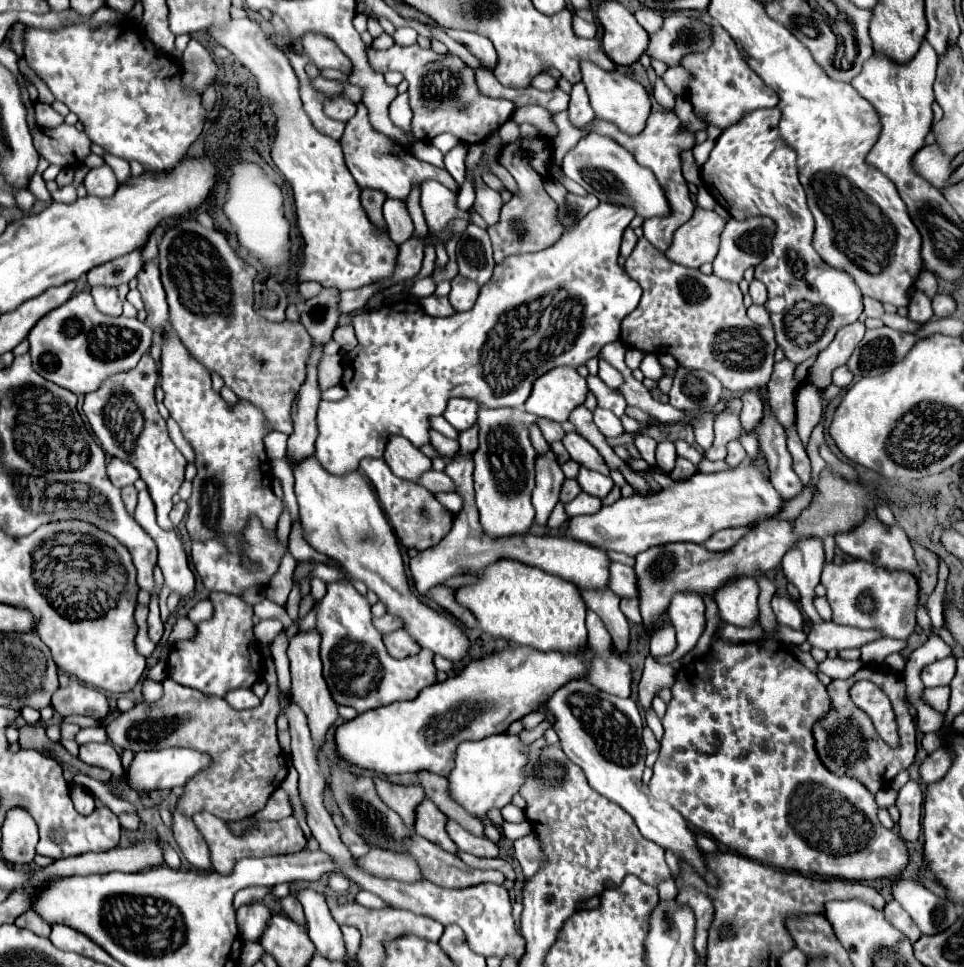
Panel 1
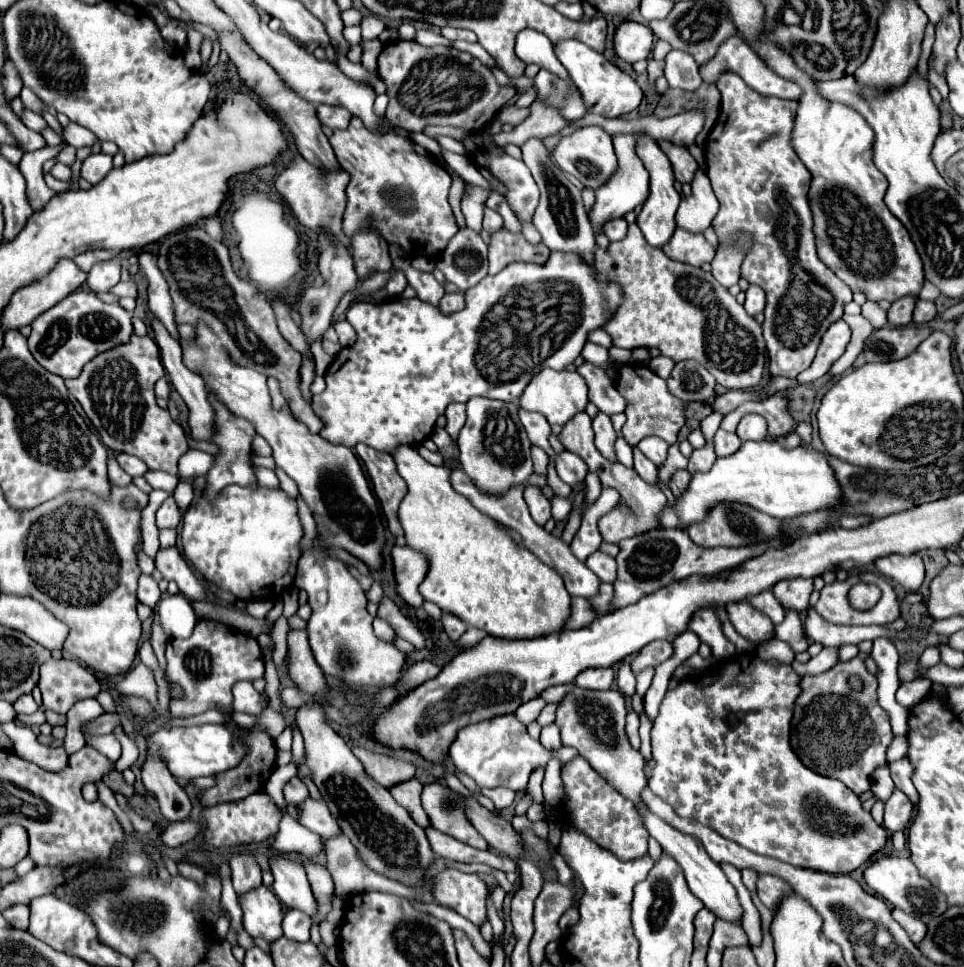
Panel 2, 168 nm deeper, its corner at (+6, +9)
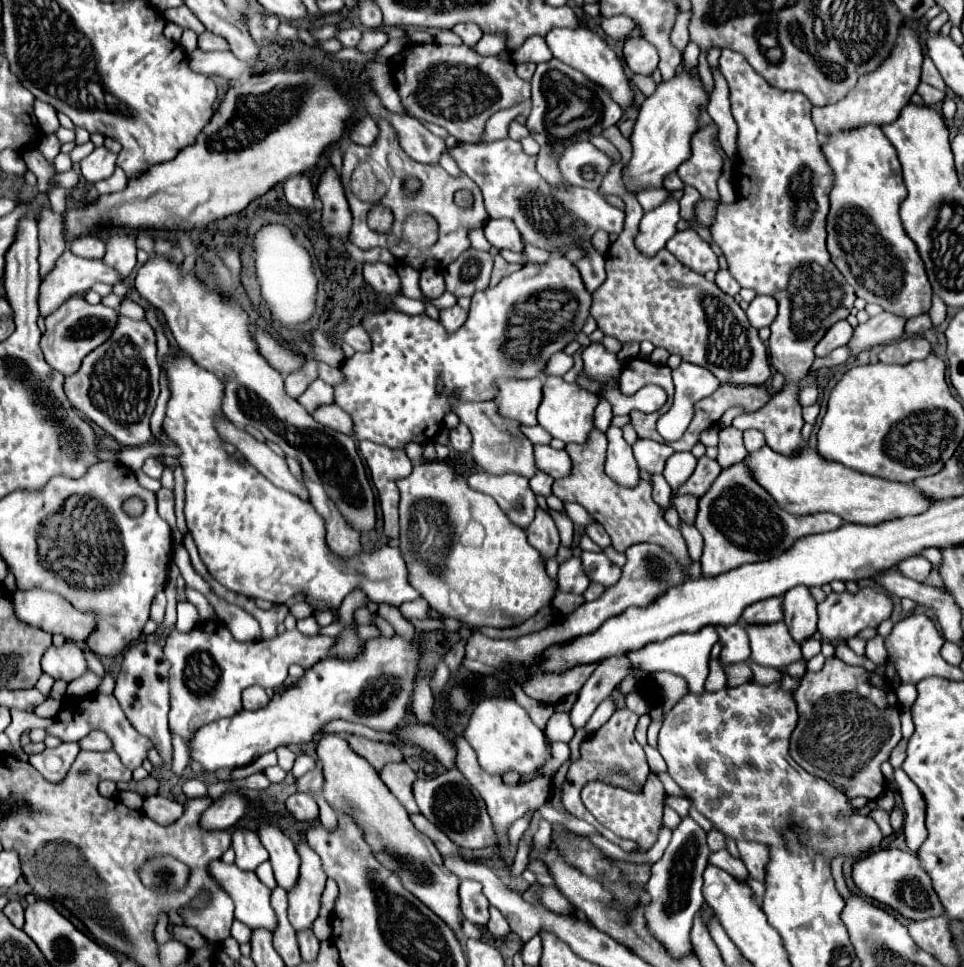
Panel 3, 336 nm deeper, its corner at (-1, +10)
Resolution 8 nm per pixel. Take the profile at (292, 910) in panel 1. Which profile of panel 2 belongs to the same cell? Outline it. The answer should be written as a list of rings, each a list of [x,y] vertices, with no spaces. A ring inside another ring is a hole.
[[[288,909],[282,921],[282,931],[284,931],[284,937],[298,943],[306,943],[310,941],[310,925],[312,925],[312,919],[306,913],[300,913],[298,909]]]

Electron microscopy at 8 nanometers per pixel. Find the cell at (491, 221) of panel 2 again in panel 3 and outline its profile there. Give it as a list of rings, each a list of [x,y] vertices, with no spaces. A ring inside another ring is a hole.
[[[489,220],[487,228],[485,228],[485,236],[491,242],[493,248],[503,250],[515,250],[515,252],[523,252],[523,242],[519,236],[519,230],[515,228],[515,224],[511,224],[511,220]]]

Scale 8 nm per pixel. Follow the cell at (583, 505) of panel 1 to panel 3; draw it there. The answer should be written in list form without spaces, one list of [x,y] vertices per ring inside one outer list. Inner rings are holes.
[[[549,508],[549,514],[551,514],[551,518],[555,520],[555,524],[557,524],[557,528],[559,528],[561,542],[563,542],[565,546],[571,546],[571,540],[573,540],[573,522],[571,522],[571,518],[569,518],[565,512],[557,512],[557,510],[553,510],[553,508]]]

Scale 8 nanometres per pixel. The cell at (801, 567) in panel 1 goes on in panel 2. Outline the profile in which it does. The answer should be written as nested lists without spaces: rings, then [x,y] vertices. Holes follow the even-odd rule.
[[[800,577],[794,581],[782,581],[772,591],[774,591],[776,599],[784,605],[786,611],[804,613],[810,607],[810,603],[808,603],[810,593],[812,593],[812,581],[810,579]]]

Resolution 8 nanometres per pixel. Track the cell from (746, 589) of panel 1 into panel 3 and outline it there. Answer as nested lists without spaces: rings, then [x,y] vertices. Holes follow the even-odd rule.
[[[783,622],[775,624],[745,624],[751,642],[751,658],[757,664],[783,668],[789,662],[801,660],[801,648],[791,640]]]

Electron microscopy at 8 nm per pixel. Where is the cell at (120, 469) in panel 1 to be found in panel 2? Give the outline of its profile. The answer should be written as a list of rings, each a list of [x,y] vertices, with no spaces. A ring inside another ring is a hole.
[[[120,453],[120,455],[116,455],[116,459],[118,459],[120,467],[122,467],[128,475],[132,475],[132,477],[144,475],[144,473],[148,471],[148,465],[146,465],[142,459],[134,457],[134,455],[124,455],[124,453]]]

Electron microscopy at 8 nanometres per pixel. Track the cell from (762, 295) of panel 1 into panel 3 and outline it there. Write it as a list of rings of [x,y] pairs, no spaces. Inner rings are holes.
[[[755,296],[747,308],[747,318],[755,328],[771,326],[775,316],[777,316],[777,302],[773,300],[773,296]]]

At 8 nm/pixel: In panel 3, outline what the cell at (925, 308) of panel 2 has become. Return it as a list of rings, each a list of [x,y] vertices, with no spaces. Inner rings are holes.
[[[923,314],[923,316],[915,316],[915,318],[907,320],[905,332],[909,332],[909,334],[923,334],[929,328],[933,328],[931,318],[929,318],[929,314]]]

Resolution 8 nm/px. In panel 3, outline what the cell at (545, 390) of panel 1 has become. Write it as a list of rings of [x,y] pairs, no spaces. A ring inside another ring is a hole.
[[[547,376],[543,386],[543,400],[537,410],[537,420],[553,438],[563,440],[565,444],[583,444],[587,440],[587,434],[593,430],[593,412],[597,404],[599,398],[593,392],[581,388],[577,382],[565,382],[561,376]]]

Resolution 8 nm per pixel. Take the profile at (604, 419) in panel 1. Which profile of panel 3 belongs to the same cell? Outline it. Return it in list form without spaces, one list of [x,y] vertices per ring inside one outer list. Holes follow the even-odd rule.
[[[609,426],[607,440],[609,446],[607,446],[605,472],[621,486],[635,486],[639,482],[639,468],[633,458],[631,446],[621,436],[621,428]]]

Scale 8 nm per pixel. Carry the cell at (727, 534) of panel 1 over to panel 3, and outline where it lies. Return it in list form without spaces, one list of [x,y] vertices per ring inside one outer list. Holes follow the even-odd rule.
[[[743,462],[725,468],[715,484],[699,498],[699,512],[695,518],[697,530],[703,534],[703,576],[717,576],[729,572],[747,562],[767,560],[777,556],[793,546],[801,536],[819,534],[835,530],[843,524],[835,514],[811,514],[811,516],[793,516],[783,512],[775,500],[751,478]]]

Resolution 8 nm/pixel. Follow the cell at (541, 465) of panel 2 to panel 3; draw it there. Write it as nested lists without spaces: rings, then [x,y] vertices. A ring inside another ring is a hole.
[[[537,472],[533,478],[531,478],[531,488],[535,494],[543,494],[543,496],[549,496],[551,494],[551,486],[553,486],[553,478],[547,476],[547,472]]]

